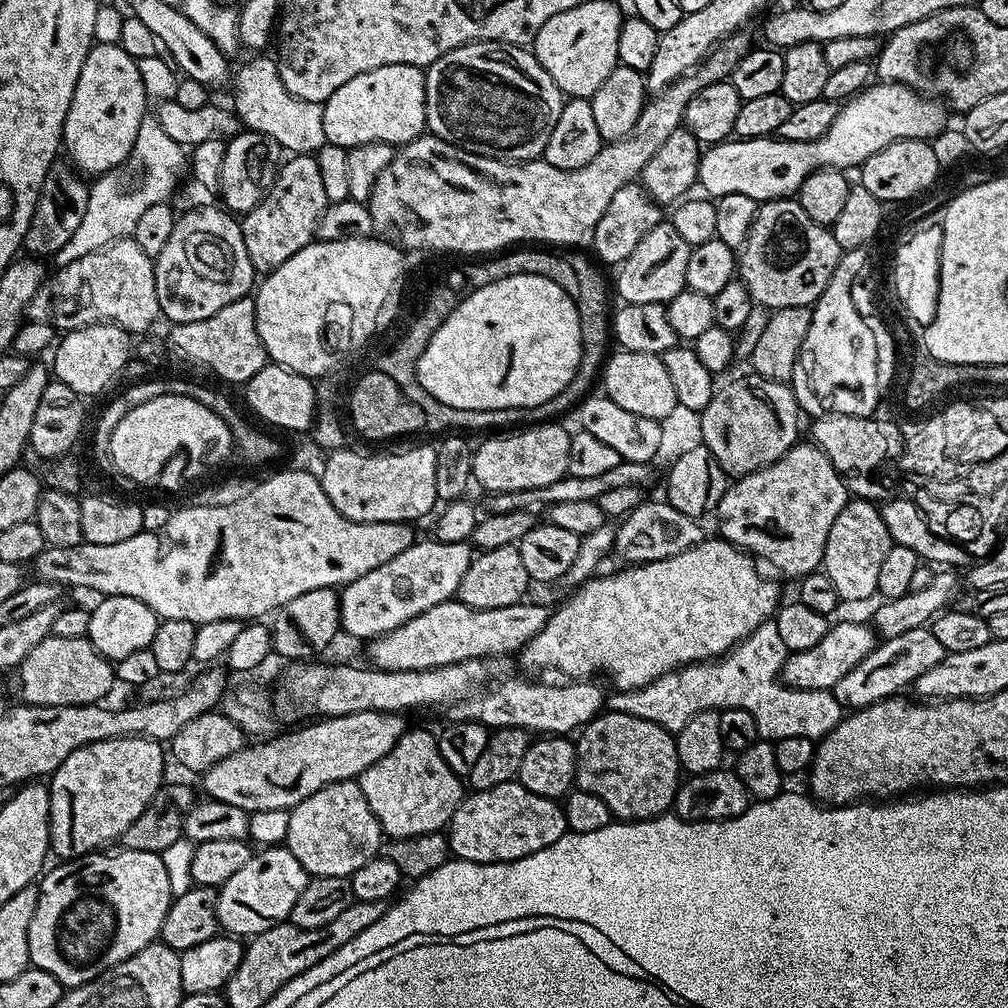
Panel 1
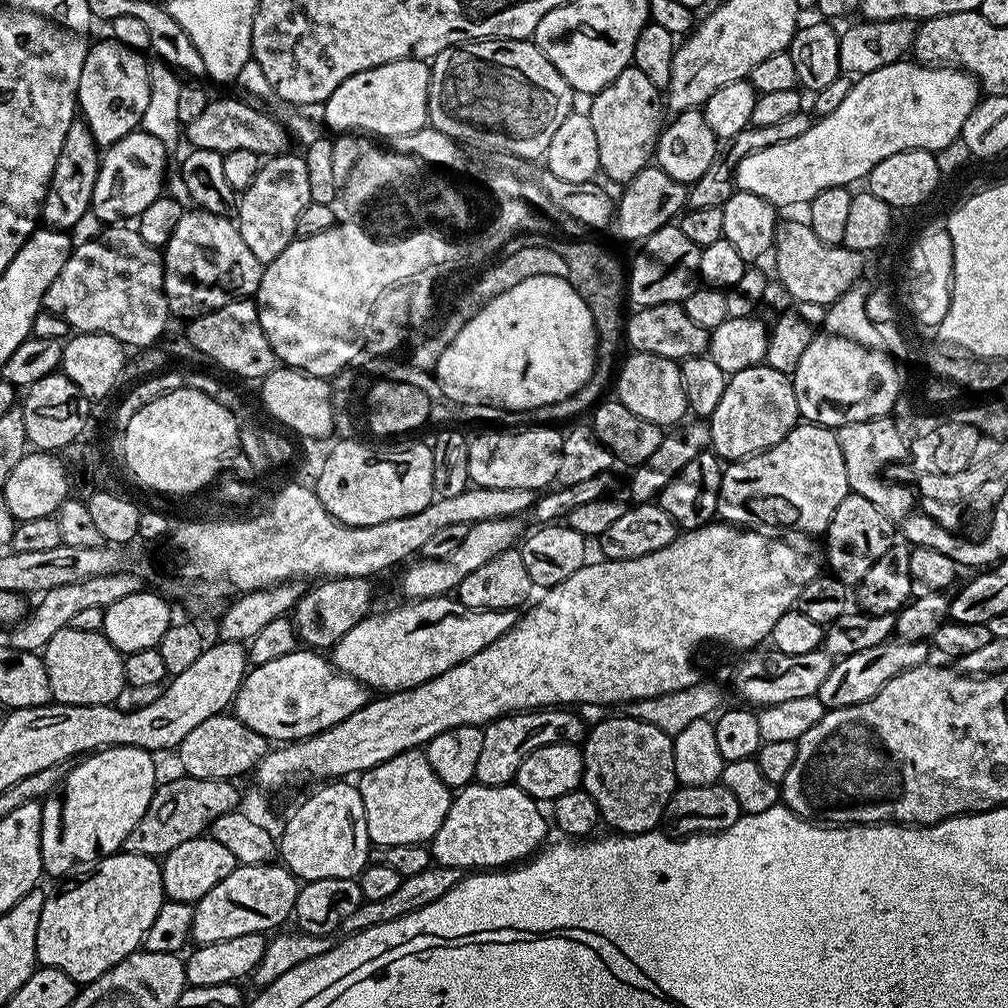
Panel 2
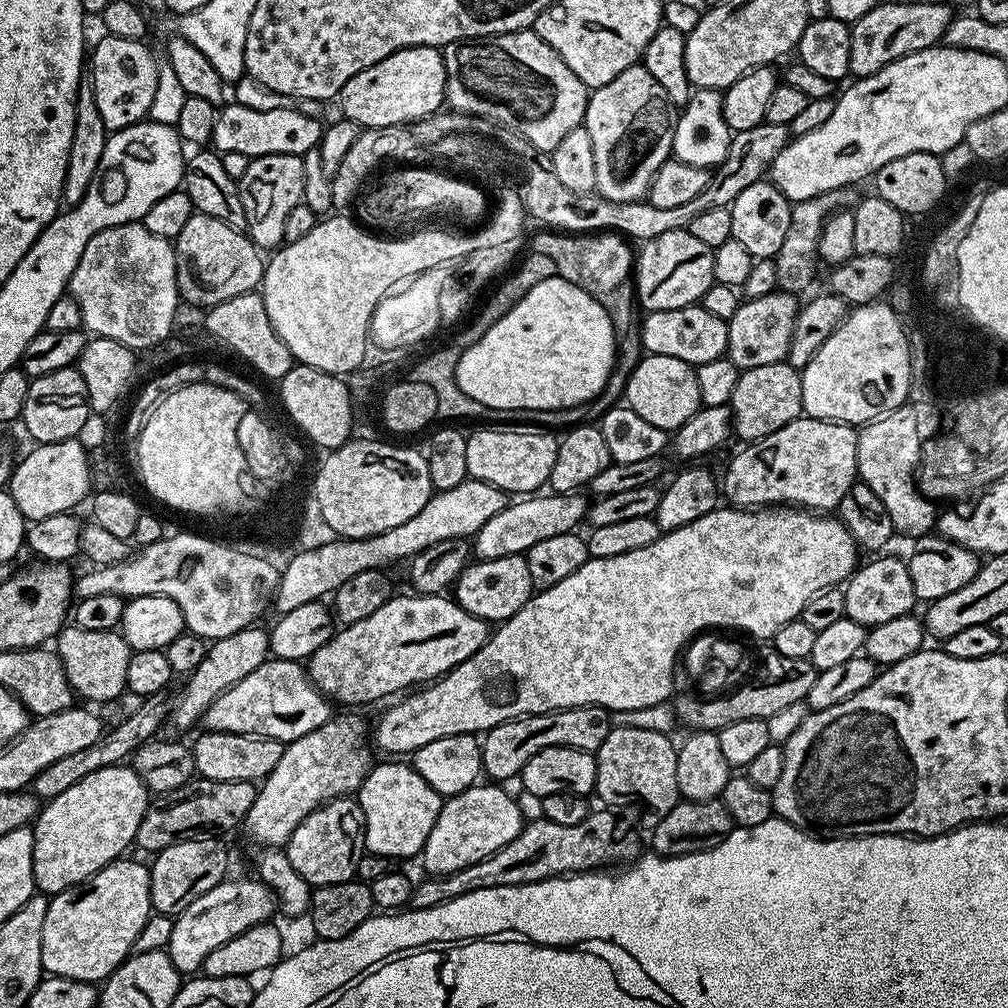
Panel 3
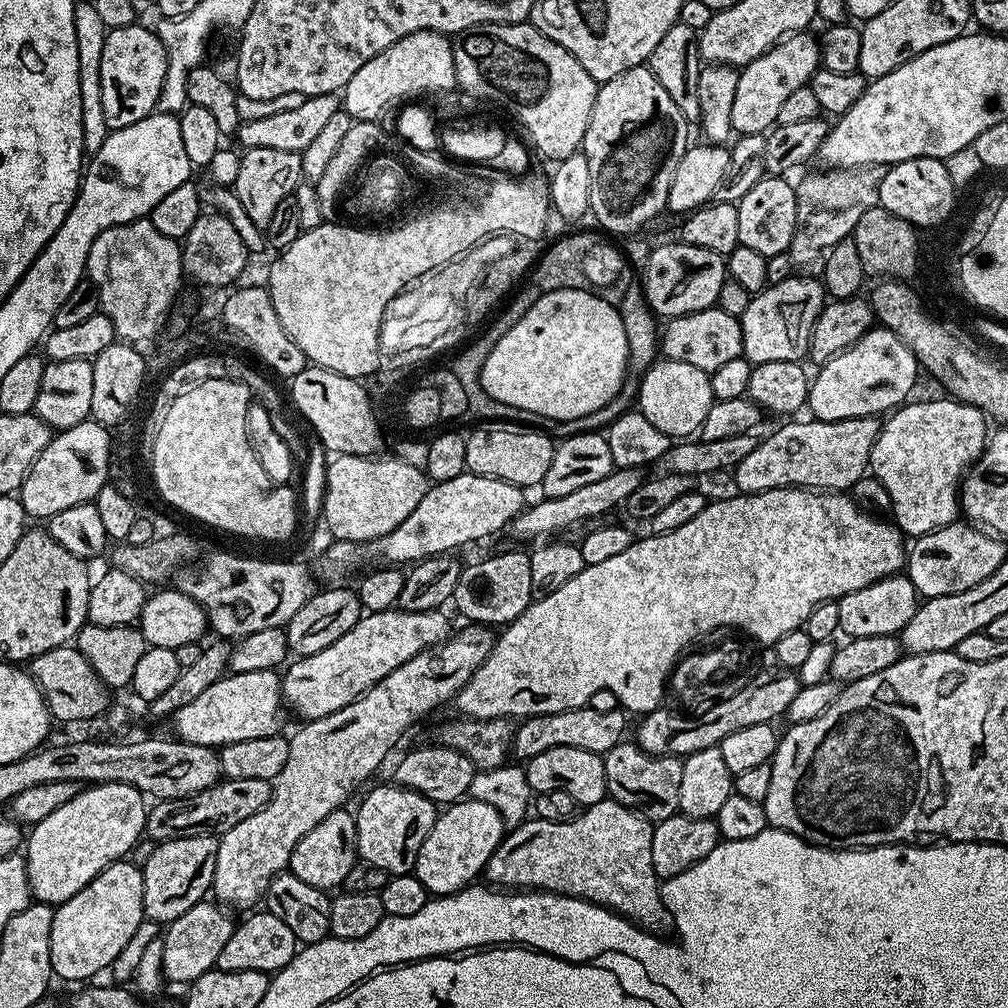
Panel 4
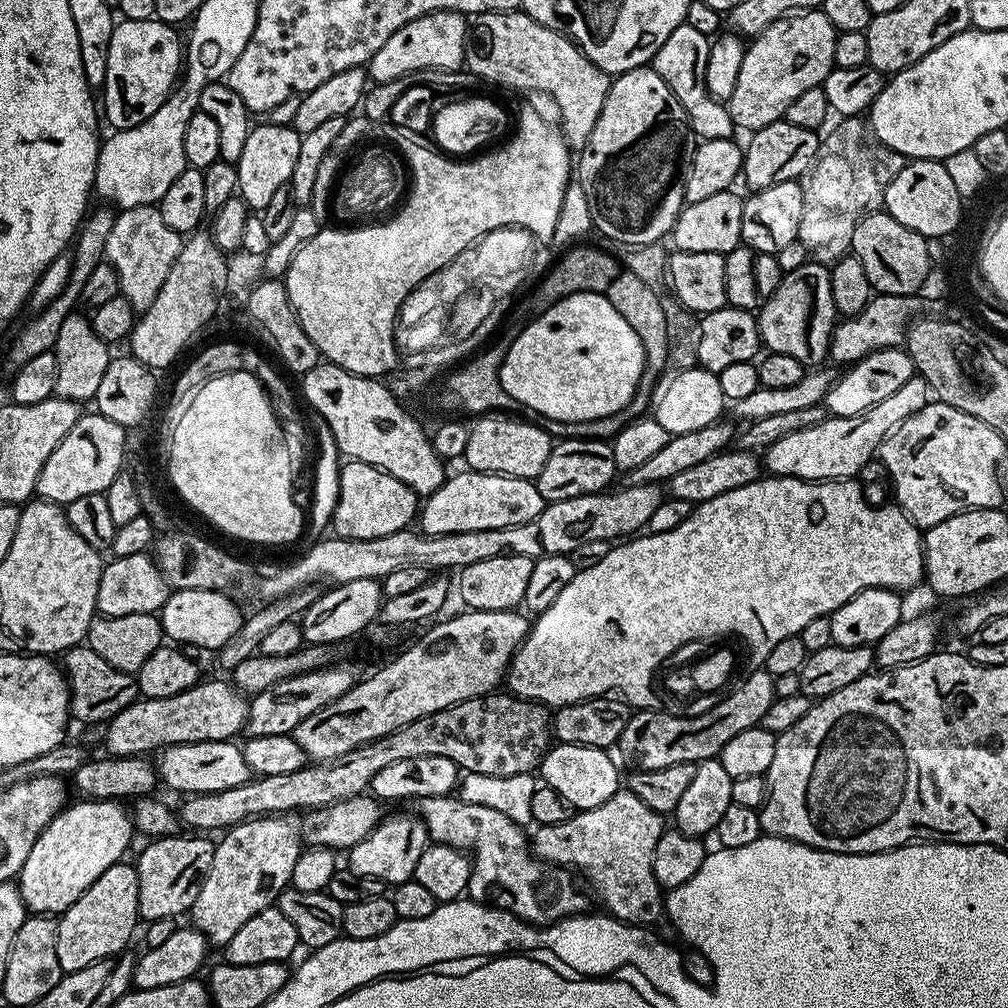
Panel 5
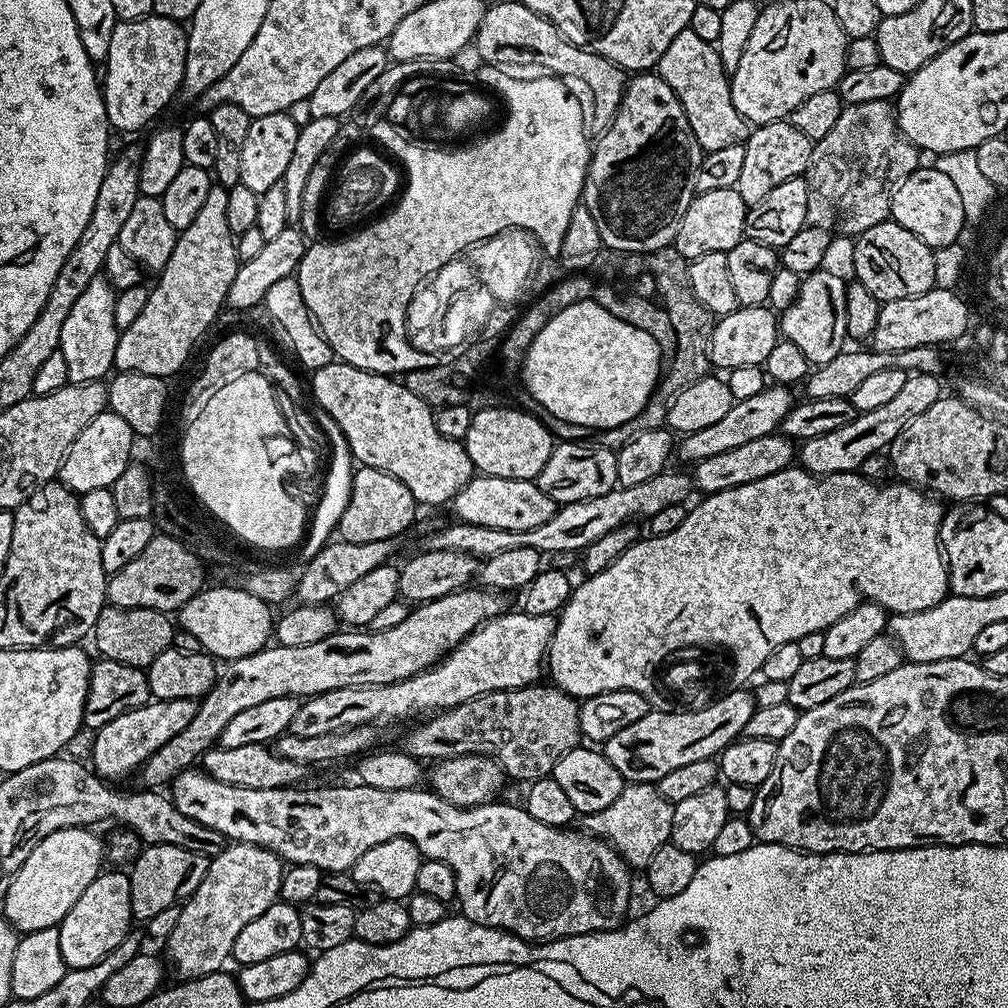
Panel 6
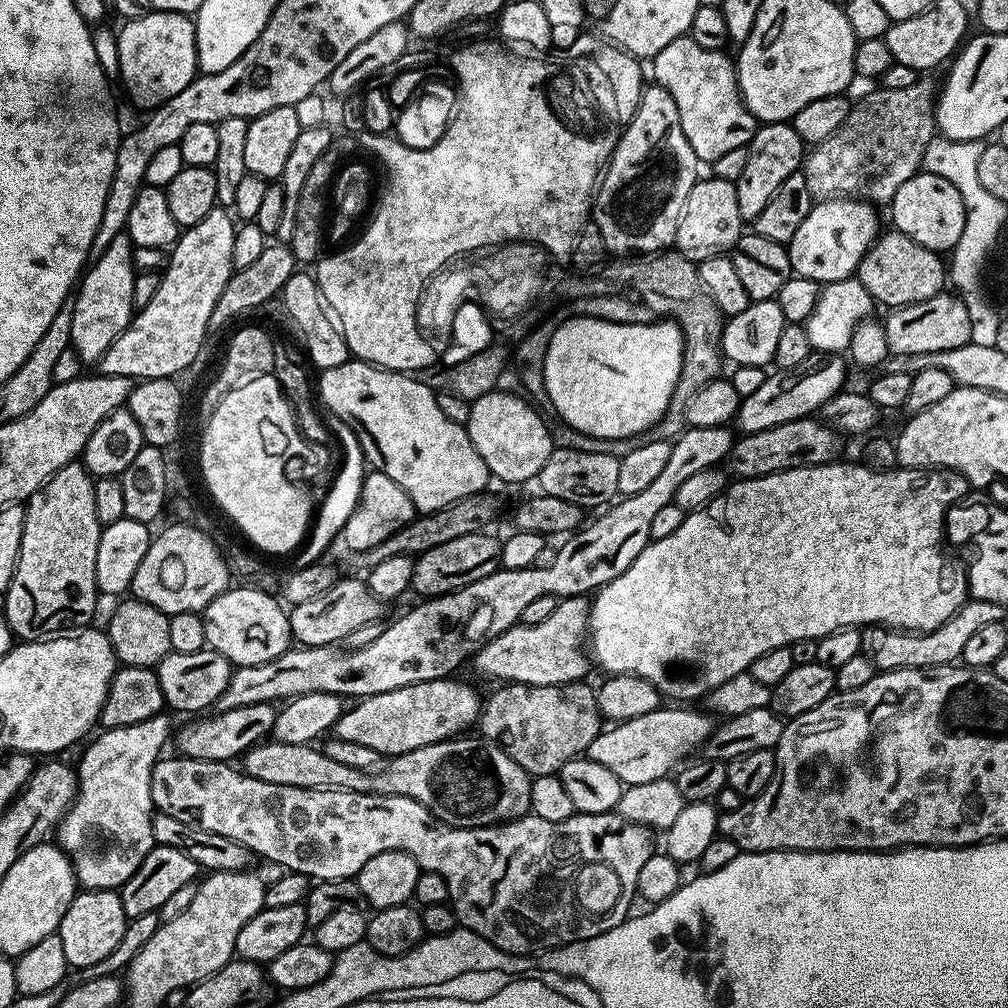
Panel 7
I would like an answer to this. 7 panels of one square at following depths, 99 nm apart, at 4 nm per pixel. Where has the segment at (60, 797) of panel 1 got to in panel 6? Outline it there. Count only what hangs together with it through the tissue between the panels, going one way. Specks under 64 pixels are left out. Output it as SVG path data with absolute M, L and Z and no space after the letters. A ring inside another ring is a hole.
M87 827L67 828L42 838L42 842L34 846L30 858L26 858L26 862L22 862L22 866L13 874L10 890L6 890L6 894L2 897L4 904L2 916L11 922L17 933L23 934L59 926L66 918L66 914L70 914L70 906L74 906L74 902L82 898L82 890L86 890L86 886L90 886L90 882L94 882L94 878L100 875L102 871L100 863L105 863L106 860L106 844L92 832L95 831Z

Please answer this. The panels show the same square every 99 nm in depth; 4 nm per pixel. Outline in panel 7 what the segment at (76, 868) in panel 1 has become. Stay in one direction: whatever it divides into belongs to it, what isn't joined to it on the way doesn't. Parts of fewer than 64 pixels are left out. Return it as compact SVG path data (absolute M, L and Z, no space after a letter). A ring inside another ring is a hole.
M111 888L77 891L76 897L70 902L70 910L66 910L58 929L68 965L73 969L87 970L90 966L102 962L102 958L106 958L114 950L114 946L122 942L122 934L129 919L122 906L119 891Z

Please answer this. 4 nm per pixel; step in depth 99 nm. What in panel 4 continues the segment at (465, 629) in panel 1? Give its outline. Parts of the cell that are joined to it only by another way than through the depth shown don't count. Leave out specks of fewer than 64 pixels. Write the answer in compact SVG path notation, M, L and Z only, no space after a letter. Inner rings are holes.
M389 610L361 615L359 622L346 630L338 642L330 642L330 646L326 646L326 650L318 650L318 654L293 659L293 664L289 663L283 669L280 682L283 703L289 709L292 707L304 722L326 718L326 714L334 714L334 710L350 706L350 702L357 700L363 692L370 691L374 685L382 682L386 674L410 662L414 654L447 640L450 627L444 614L440 610Z

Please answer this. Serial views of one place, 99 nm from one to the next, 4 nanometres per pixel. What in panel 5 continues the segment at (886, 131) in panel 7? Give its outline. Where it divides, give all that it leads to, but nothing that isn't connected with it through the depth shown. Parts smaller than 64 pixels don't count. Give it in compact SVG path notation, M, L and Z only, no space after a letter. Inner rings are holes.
M844 118L840 125L827 137L821 139L820 149L814 162L800 177L802 186L802 222L798 226L798 240L805 248L814 250L814 256L820 262L835 262L852 247L852 235L863 216L870 212L878 212L884 208L884 191L894 178L898 178L898 170L902 170L906 157L890 150L885 144L870 141L870 128L860 118Z

